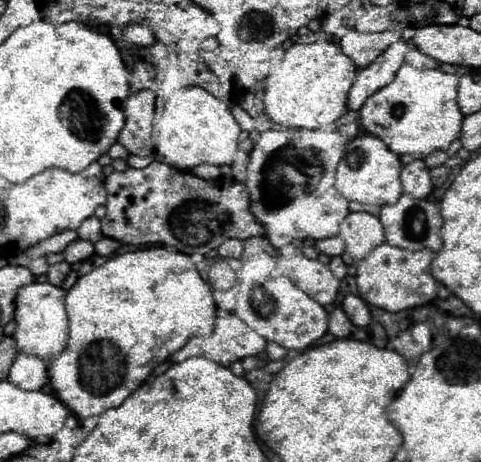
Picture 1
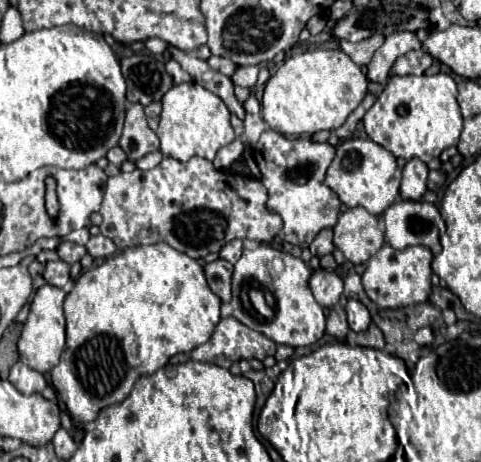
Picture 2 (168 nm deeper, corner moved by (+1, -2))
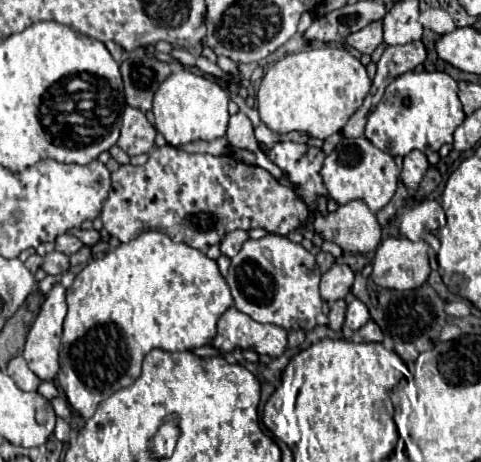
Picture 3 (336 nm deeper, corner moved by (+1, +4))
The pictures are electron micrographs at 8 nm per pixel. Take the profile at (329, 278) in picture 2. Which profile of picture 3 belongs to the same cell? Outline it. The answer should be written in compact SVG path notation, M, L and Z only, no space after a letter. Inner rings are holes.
M333 264L321 278L321 298L325 302L335 302L351 292L355 272L347 264Z

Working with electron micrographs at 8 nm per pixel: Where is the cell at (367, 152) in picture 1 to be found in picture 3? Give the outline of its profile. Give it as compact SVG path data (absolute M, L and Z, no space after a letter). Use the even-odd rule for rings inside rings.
M361 136L353 140L343 138L337 144L337 148L325 158L321 176L329 192L329 198L333 198L337 204L347 204L351 200L363 200L371 212L377 212L393 198L395 188L397 188L399 168L389 154L375 148L367 138Z

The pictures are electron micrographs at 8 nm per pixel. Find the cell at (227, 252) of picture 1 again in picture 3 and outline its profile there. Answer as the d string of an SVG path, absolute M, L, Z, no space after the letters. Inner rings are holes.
M233 230L233 232L229 232L229 234L221 240L221 252L223 252L225 256L233 258L233 256L241 250L241 246L243 246L243 242L245 242L247 238L249 238L249 236L247 236L245 230Z

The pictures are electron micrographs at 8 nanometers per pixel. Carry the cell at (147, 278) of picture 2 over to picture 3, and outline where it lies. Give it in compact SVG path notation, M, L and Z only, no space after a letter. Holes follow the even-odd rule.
M149 230L149 232L139 234L139 238L127 242L127 244L121 244L115 250L107 252L103 258L93 258L93 262L89 262L75 276L73 286L67 290L67 304L69 304L69 310L67 310L67 316L65 316L65 322L63 322L63 338L61 338L61 352L59 352L61 368L59 368L59 374L57 374L57 382L65 390L65 396L67 396L69 404L71 404L71 408L75 412L79 412L83 418L91 418L91 414L95 412L95 408L97 408L97 404L101 400L109 398L113 392L133 384L139 378L141 362L143 362L145 354L151 352L153 348L161 348L161 350L167 350L167 352L177 352L177 350L193 350L193 348L201 348L201 346L211 344L215 334L217 334L217 322L223 316L223 312L233 306L233 298L231 298L229 286L227 286L225 278L221 276L219 266L217 266L215 260L207 258L201 250L195 250L195 248L187 246L185 242L177 244L167 234L157 232L157 230Z

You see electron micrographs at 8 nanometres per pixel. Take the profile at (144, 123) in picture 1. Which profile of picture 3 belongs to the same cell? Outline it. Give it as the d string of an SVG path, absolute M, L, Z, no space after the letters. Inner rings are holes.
M127 106L123 112L123 128L117 140L117 146L123 148L129 156L151 152L155 146L155 128L147 122L145 114L137 108Z

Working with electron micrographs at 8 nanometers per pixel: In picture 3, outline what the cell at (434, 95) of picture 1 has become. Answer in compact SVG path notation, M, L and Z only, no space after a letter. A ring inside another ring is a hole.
M407 72L403 76L397 76L387 88L377 104L377 108L371 112L365 128L365 138L377 146L379 150L391 154L391 156L407 156L411 150L421 150L423 154L439 152L443 144L453 142L453 132L457 126L463 124L463 108L457 98L457 82L445 74L445 72Z

